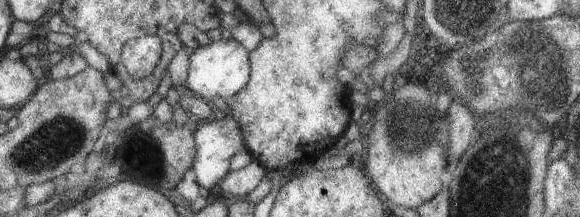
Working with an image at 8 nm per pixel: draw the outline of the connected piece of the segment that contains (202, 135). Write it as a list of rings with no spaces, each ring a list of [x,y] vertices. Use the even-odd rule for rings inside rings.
[[[218,114],[199,123],[198,129],[193,132],[193,140],[196,150],[189,173],[193,173],[196,184],[205,189],[212,188],[214,184],[228,174],[230,158],[245,148],[242,132],[240,132],[236,121]]]

